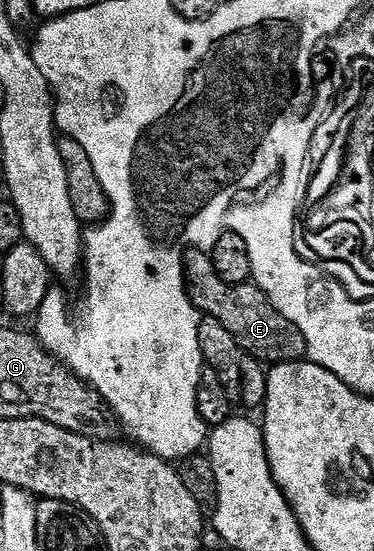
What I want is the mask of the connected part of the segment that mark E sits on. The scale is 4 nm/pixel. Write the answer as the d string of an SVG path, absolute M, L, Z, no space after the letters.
M190 249L185 256L187 296L202 316L220 320L236 340L243 354L250 354L263 364L300 362L307 357L306 340L300 328L285 319L272 306L265 293L255 284L245 282L239 286L220 280L214 270L209 253Z

